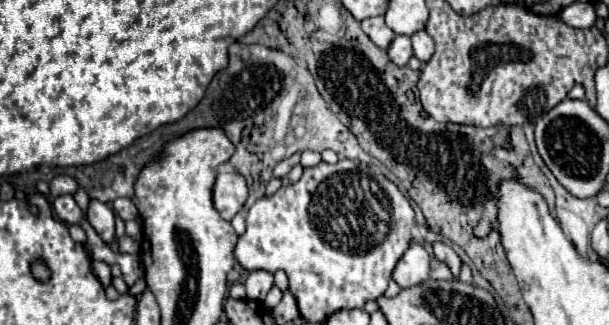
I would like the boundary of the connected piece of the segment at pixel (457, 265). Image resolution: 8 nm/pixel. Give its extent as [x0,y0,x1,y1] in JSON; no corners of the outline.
[434,243,462,279]

